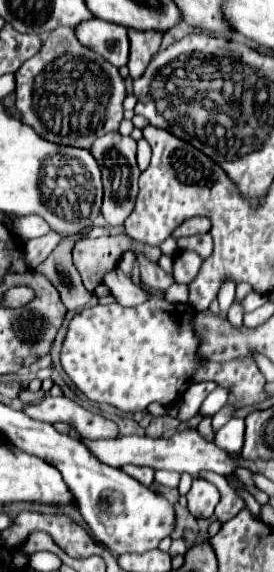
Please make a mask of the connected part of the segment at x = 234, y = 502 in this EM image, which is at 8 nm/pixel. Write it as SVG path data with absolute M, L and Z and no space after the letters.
M200 472L200 476L220 488L222 500L220 500L220 504L216 506L216 512L214 512L214 516L216 516L220 522L228 522L230 518L234 518L238 512L242 512L242 510L246 508L244 498L240 498L240 496L228 486L228 482L226 482L224 476L216 476L214 472Z

